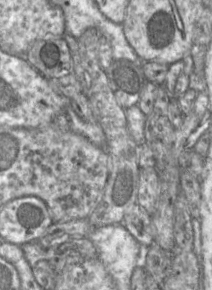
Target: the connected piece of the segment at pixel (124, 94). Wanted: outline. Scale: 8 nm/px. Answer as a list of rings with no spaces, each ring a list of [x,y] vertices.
[[[114,59],[106,73],[119,105],[123,108],[137,105],[146,82],[142,64],[126,59]]]

